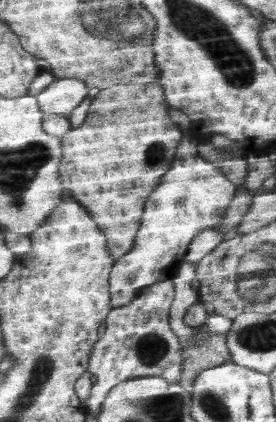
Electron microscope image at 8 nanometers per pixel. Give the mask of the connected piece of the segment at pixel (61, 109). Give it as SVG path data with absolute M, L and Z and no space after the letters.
M57 79L37 97L46 114L71 115L90 94L90 87L80 79Z

